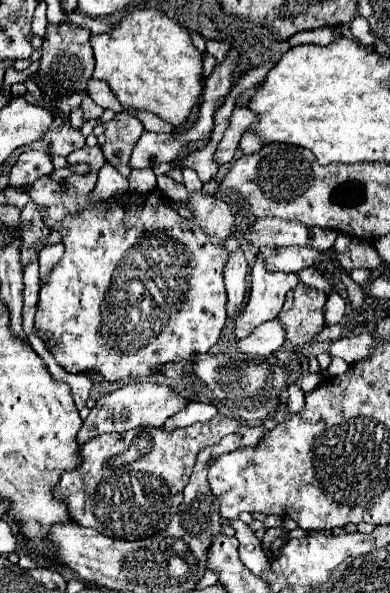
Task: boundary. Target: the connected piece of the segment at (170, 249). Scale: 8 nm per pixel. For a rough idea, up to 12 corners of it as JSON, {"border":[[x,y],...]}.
{"border":[[38,178],[62,234],[36,322],[68,372],[146,378],[218,342],[216,194],[92,200]]}

